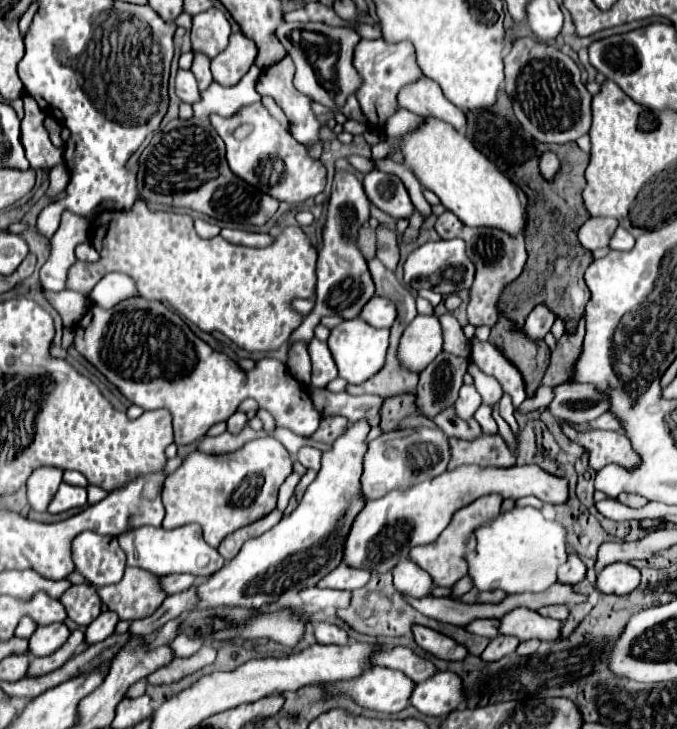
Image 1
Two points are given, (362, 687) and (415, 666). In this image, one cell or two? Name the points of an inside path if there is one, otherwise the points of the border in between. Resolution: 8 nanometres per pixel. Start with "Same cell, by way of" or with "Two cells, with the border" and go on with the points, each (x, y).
Two cells, with the border (373, 666), (389, 667), (390, 669), (402, 671), (402, 673), (405, 673), (417, 684)

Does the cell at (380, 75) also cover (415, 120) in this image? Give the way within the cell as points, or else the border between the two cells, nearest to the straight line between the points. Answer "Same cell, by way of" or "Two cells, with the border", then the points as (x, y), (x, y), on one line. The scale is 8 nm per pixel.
Two cells, with the border (383, 132), (386, 119), (390, 115), (392, 115), (394, 111), (400, 109)

